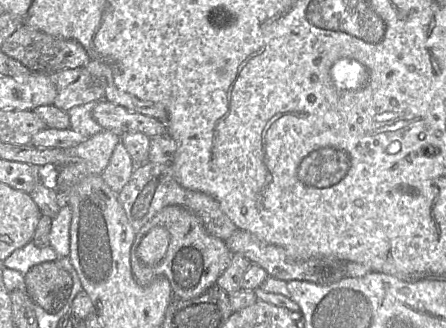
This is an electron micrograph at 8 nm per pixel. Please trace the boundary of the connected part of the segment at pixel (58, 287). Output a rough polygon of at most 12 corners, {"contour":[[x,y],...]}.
{"contour":[[44,262],[25,275],[26,291],[46,312],[59,312],[70,274]]}

